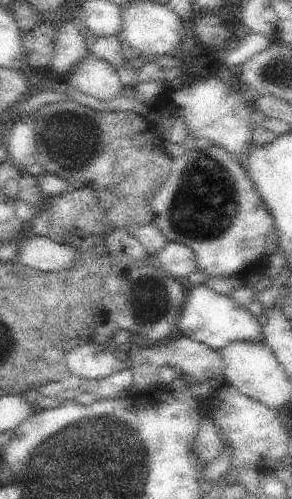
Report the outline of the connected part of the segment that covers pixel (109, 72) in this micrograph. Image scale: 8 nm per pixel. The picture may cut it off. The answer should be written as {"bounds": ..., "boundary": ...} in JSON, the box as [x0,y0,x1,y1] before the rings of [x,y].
{"bounds":[62,51,124,101],"boundary":[[[92,51],[88,52],[69,76],[62,80],[85,95],[104,101],[122,96],[124,91],[117,69],[107,59],[101,58]]]}

